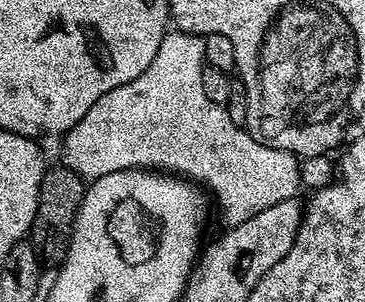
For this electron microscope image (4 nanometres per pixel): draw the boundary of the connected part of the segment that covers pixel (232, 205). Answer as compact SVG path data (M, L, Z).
M179 30L165 32L162 43L158 45L158 54L154 54L150 66L146 66L146 70L142 70L134 82L126 82L126 86L114 86L114 90L102 94L102 98L98 98L98 102L94 102L94 106L82 114L77 124L69 132L63 133L63 167L74 170L88 182L131 168L163 170L187 178L207 189L210 196L212 191L211 199L214 204L216 199L220 216L228 226L246 222L246 218L262 214L262 210L267 210L277 202L293 199L297 195L296 191L302 188L300 160L293 152L278 150L263 144L261 140L255 140L247 127L232 121L225 105L210 102L202 90L205 67L204 37Z

